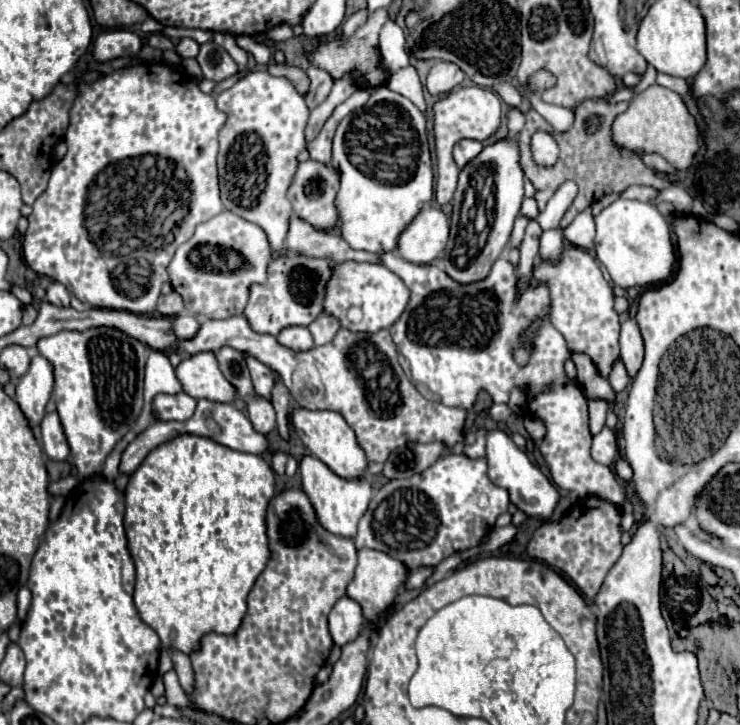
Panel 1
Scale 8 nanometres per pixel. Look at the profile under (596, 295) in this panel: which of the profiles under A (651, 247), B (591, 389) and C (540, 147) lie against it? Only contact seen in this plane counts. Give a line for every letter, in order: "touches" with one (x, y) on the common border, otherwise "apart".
A: touches (596, 259)
B: touches (593, 363)
C: apart

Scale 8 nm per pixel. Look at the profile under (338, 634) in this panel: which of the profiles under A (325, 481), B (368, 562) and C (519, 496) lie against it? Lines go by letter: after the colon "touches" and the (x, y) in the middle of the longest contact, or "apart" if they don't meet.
A: apart
B: touches (359, 606)
C: apart

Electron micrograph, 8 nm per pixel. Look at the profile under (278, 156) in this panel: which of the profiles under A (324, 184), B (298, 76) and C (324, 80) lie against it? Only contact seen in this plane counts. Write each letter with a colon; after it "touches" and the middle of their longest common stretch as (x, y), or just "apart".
A: touches (289, 187)
B: touches (295, 87)
C: touches (306, 104)

